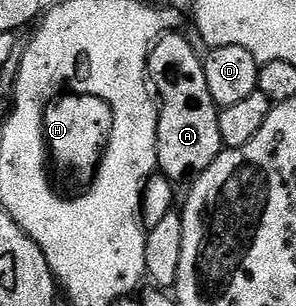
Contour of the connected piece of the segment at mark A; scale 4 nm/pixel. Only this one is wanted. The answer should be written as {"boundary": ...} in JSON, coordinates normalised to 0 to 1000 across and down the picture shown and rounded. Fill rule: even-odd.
{"boundary":[[[568,108],[510,144],[497,170],[490,245],[537,307],[524,395],[524,526],[564,585],[598,592],[669,565],[726,520],[753,480],[733,363],[693,278],[676,170],[645,157],[618,108]]]}

